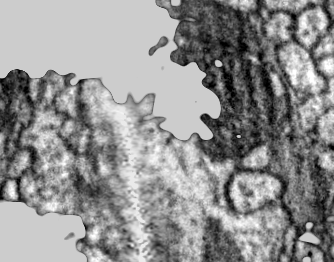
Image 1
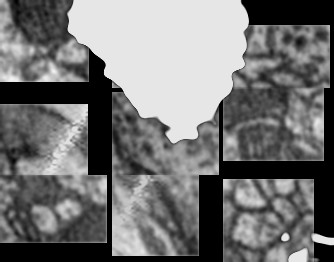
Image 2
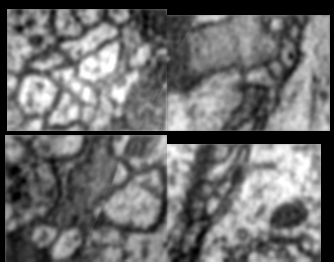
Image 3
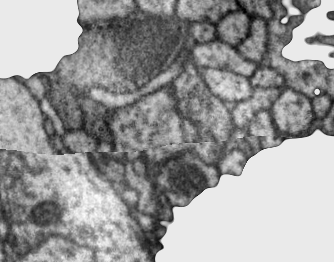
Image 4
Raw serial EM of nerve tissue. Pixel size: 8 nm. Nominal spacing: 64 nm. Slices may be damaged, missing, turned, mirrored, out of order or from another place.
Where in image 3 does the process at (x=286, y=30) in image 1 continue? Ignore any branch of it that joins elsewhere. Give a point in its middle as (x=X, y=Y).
(x=119, y=13)

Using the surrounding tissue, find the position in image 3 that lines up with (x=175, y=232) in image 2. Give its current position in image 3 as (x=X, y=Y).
(x=210, y=179)

